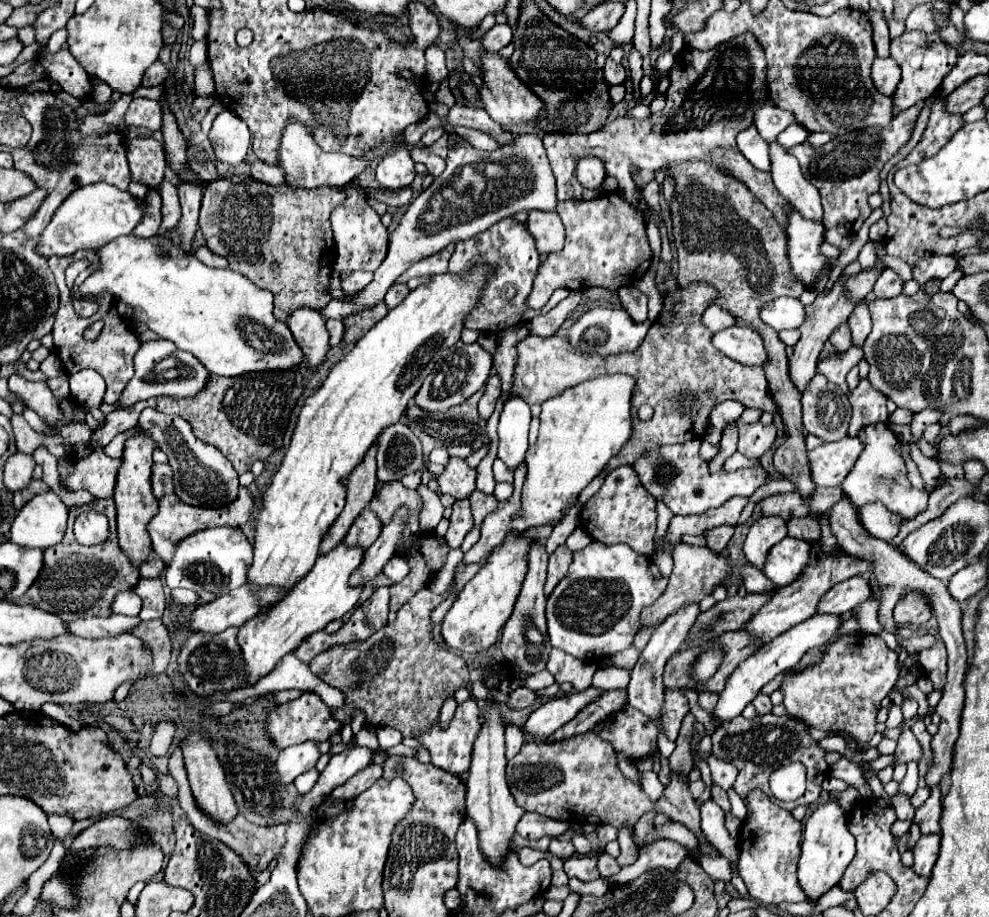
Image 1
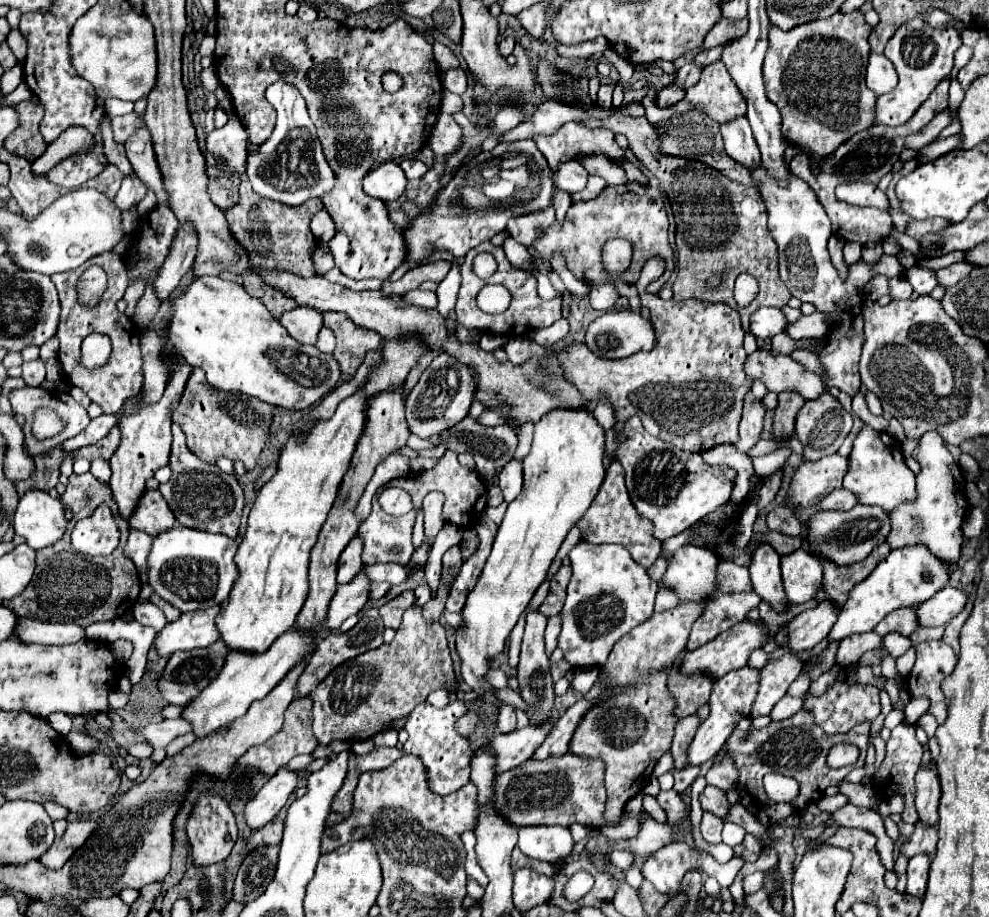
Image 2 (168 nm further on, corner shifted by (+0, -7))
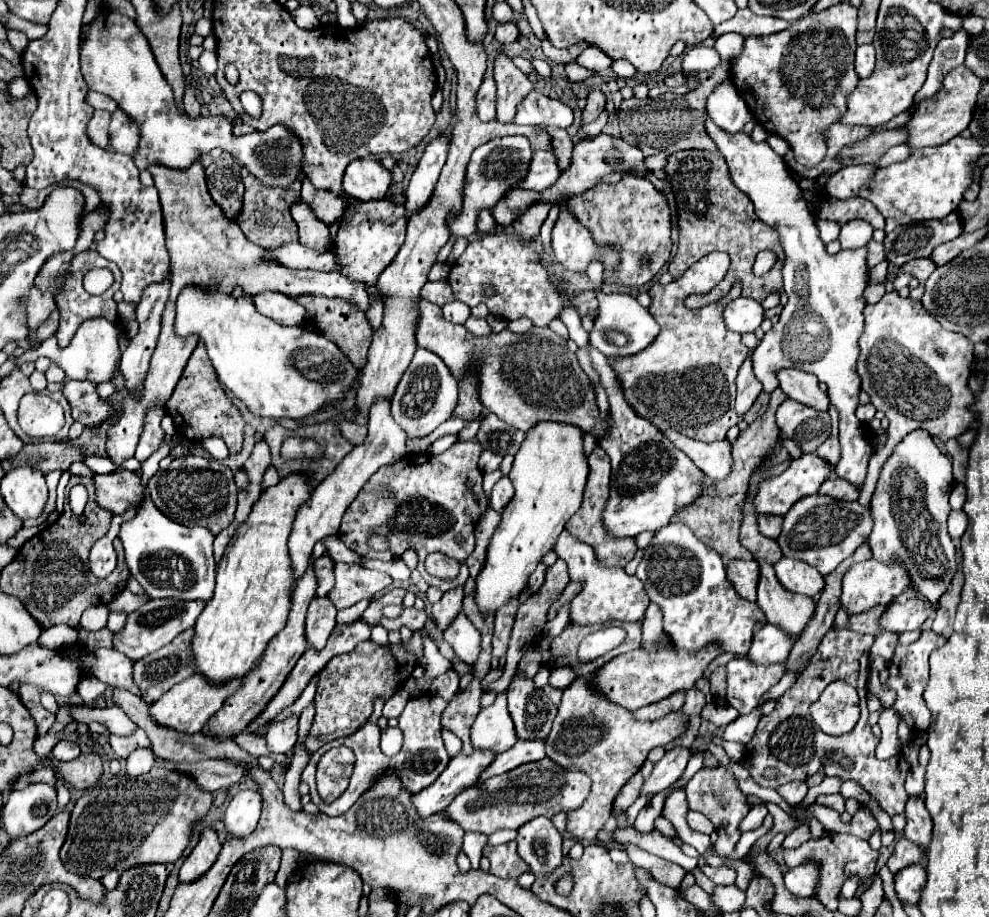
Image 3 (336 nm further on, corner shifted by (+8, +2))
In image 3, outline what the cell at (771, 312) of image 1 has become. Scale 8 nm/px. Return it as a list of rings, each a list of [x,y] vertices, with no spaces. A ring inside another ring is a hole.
[[[739,296],[725,306],[723,320],[729,330],[733,330],[737,334],[747,334],[747,332],[755,332],[761,326],[763,314],[765,314],[765,310],[761,308],[761,304],[757,300]]]

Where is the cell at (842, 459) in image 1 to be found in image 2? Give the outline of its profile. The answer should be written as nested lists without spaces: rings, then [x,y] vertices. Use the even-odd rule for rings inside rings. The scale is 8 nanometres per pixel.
[[[839,453],[827,455],[819,461],[805,461],[793,475],[787,505],[817,505],[823,497],[841,487],[847,467],[849,459]]]

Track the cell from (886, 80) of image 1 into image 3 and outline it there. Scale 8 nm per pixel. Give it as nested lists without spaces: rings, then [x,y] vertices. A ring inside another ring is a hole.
[[[871,44],[857,46],[855,52],[855,72],[859,78],[867,78],[875,68],[875,50]]]

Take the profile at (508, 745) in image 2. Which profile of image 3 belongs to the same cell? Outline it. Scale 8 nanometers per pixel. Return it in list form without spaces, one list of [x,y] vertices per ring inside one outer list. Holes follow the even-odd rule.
[[[475,750],[471,756],[461,752],[453,756],[441,776],[427,786],[427,790],[411,796],[419,818],[429,818],[447,808],[457,794],[477,782],[479,774],[491,764],[491,758],[495,758],[495,754],[489,750]]]

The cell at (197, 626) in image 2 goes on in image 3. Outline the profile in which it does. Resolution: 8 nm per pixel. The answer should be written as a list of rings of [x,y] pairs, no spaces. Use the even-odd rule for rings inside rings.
[[[161,598],[161,600],[149,600],[145,606],[141,606],[139,610],[131,612],[127,616],[125,626],[115,632],[113,636],[113,648],[123,652],[131,662],[141,660],[143,656],[167,646],[177,634],[181,634],[183,630],[195,626],[197,616],[201,614],[201,610],[205,608],[203,602],[195,600],[195,602],[185,602],[179,598]]]

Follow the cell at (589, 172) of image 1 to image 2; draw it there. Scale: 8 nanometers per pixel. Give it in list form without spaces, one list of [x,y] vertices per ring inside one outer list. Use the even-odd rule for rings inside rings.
[[[567,161],[559,167],[555,185],[569,193],[579,193],[587,187],[587,179],[589,179],[589,173],[579,161]]]

